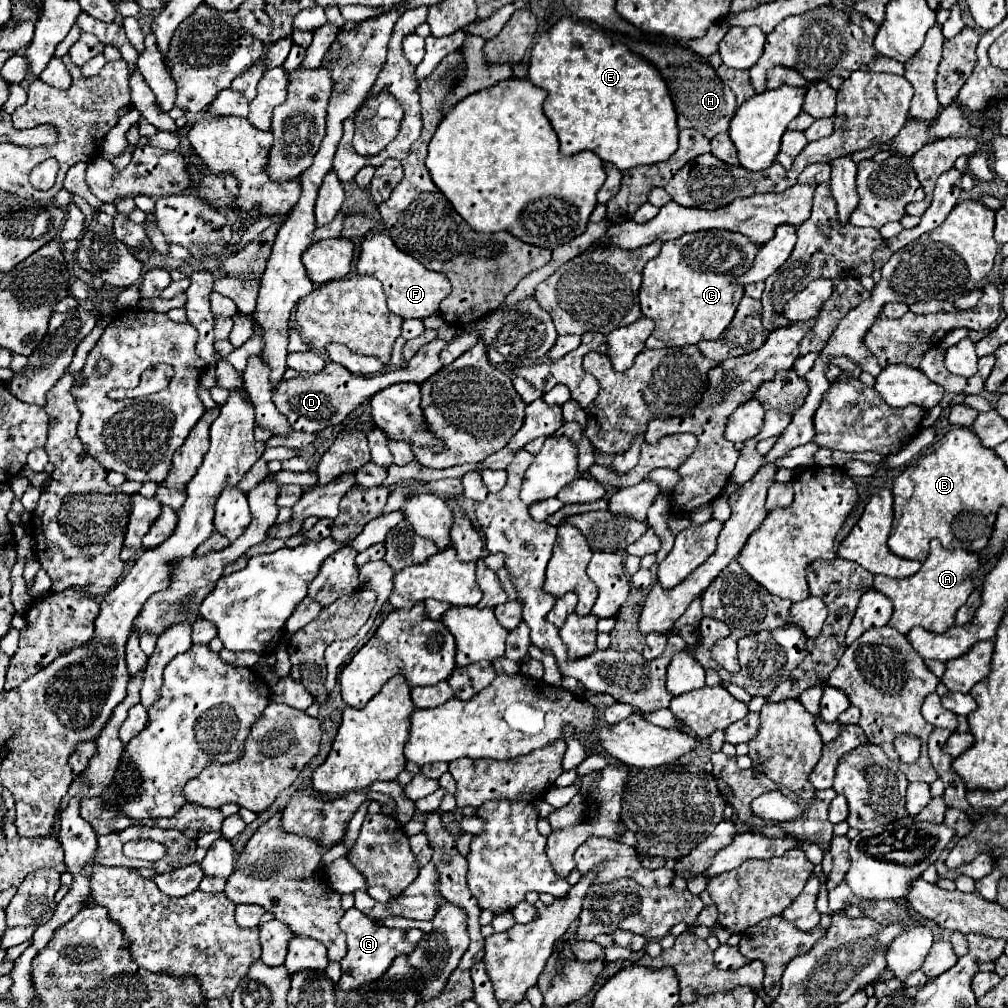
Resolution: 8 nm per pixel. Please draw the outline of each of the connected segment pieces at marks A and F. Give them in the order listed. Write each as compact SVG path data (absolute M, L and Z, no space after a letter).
M932 540L930 554L916 576L910 576L904 580L876 576L874 588L892 600L894 614L892 614L890 626L894 626L898 632L908 634L914 626L922 626L930 632L944 634L948 628L954 626L956 610L964 606L968 596L976 588L972 582L972 576L978 572L978 568L980 568L980 558L976 552L946 550L938 540Z
M372 232L370 236L364 238L356 270L360 274L372 276L382 282L384 294L388 300L388 310L392 310L394 314L398 314L404 320L408 320L408 318L424 320L424 318L436 314L440 302L452 290L452 284L444 274L424 268L416 258L410 258L408 254L398 250L396 244L392 242L392 238L382 232L376 232L376 234Z

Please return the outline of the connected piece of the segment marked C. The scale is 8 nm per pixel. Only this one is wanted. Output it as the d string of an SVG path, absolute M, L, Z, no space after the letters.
M704 230L684 234L676 240L662 244L662 252L644 266L644 280L640 286L640 308L642 314L656 322L652 336L646 340L646 348L676 348L686 344L698 344L700 340L716 340L724 328L732 322L736 308L744 296L744 286L736 282L738 274L750 270L760 244L752 242L740 232L730 230Z

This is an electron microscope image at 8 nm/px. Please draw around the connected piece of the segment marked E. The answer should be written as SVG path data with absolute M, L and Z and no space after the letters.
M560 18L532 48L528 80L548 92L544 100L544 114L558 134L560 152L566 156L590 150L604 162L612 162L618 170L628 170L664 162L678 148L680 130L676 126L676 110L662 74L646 58L630 52L624 42L610 38L600 28L574 22L572 18Z

